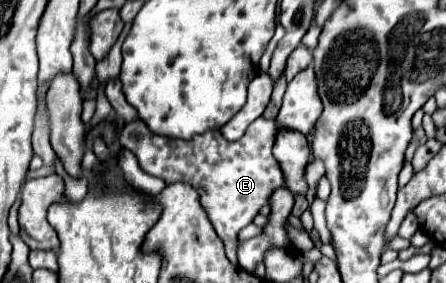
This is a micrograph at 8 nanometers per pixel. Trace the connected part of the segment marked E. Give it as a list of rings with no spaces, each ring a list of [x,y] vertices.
[[[264,116],[256,118],[248,126],[246,134],[236,142],[228,142],[218,130],[208,130],[200,136],[194,136],[192,140],[166,138],[150,132],[142,120],[124,124],[120,132],[120,142],[124,142],[126,150],[130,150],[132,154],[144,154],[144,172],[162,178],[166,184],[188,182],[198,190],[200,202],[216,234],[226,246],[226,256],[234,264],[234,242],[238,232],[254,220],[262,206],[268,204],[272,192],[284,186],[284,174],[280,170],[280,164],[272,156],[274,138],[276,122]]]

